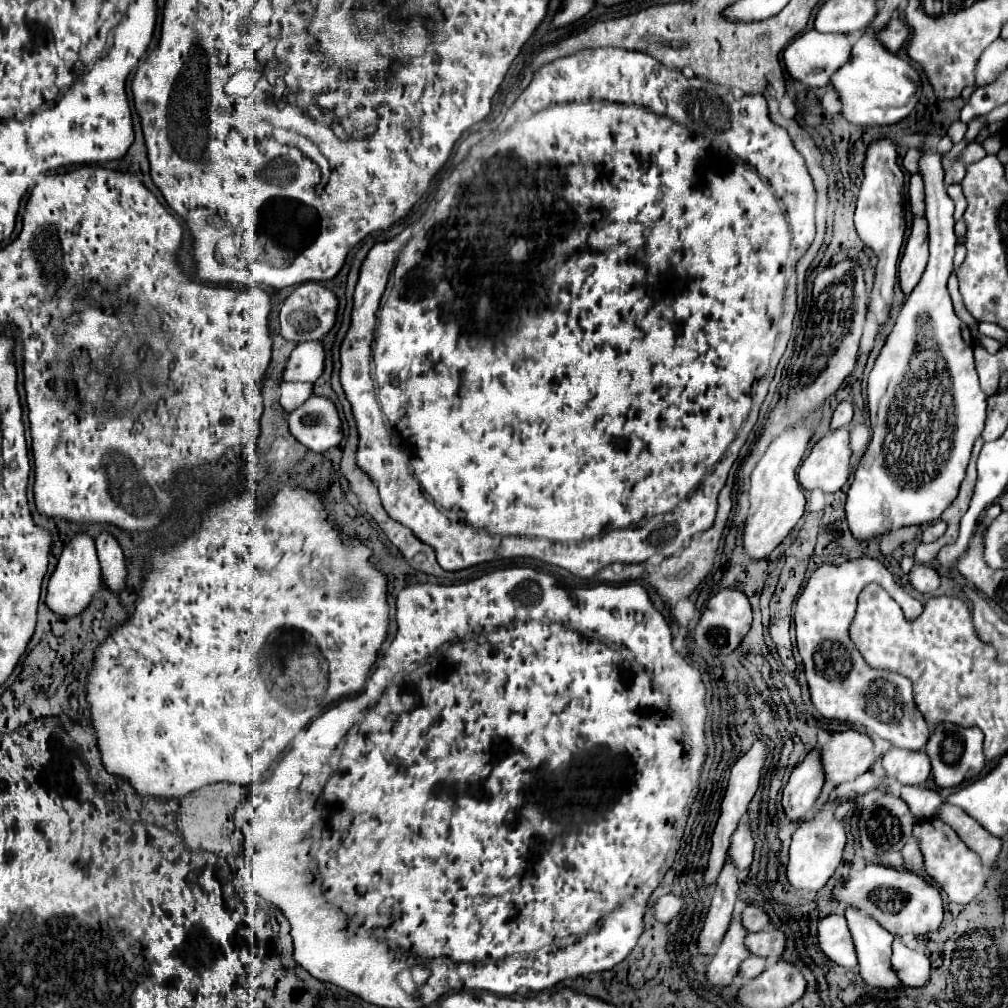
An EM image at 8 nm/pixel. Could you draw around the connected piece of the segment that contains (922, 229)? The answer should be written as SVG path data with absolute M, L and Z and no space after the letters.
M913 217L911 223L911 235L907 239L901 263L899 263L899 283L905 293L905 297L913 291L913 287L919 283L925 265L927 265L927 221L923 217Z

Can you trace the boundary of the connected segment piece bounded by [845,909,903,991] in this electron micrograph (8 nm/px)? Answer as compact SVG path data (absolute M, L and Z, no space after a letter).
M845 909L845 919L855 943L855 951L857 951L857 959L859 959L859 975L865 981L865 985L875 987L875 989L883 989L883 991L901 991L903 983L899 981L897 973L891 969L891 943L893 943L893 935L887 933L885 929L881 929L877 925L877 921L871 921L871 917L865 917L861 913L857 913L855 909Z

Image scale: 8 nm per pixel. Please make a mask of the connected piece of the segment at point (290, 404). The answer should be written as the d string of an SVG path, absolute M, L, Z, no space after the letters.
M281 383L281 397L279 403L285 411L293 411L295 405L301 405L313 393L313 385L305 383Z

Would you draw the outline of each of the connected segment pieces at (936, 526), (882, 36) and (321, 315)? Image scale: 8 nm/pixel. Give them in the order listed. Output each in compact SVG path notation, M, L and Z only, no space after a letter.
M935 521L933 525L927 525L927 527L923 529L923 533L921 533L921 541L923 541L923 543L935 541L935 539L939 539L939 537L945 533L945 529L947 529L945 521Z
M893 17L879 33L877 33L877 39L885 45L885 49L889 49L891 53L895 53L895 51L899 51L899 47L903 45L903 41L909 37L909 29L907 29L907 25L901 21L901 19L897 19L897 17Z
M315 281L301 283L299 287L295 287L295 291L285 299L281 307L281 315L279 315L281 335L287 341L295 341L295 343L323 339L335 323L335 313L337 313L337 297L327 287Z

